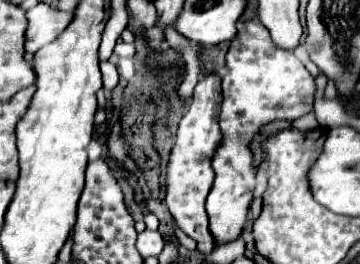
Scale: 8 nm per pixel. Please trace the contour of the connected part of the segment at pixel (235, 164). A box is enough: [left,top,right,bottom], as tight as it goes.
[206,21,314,245]

